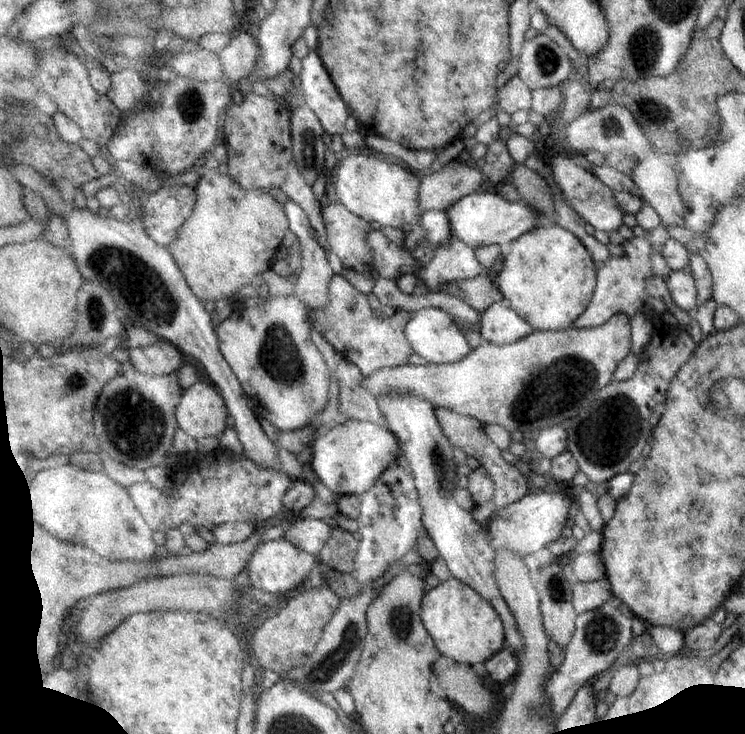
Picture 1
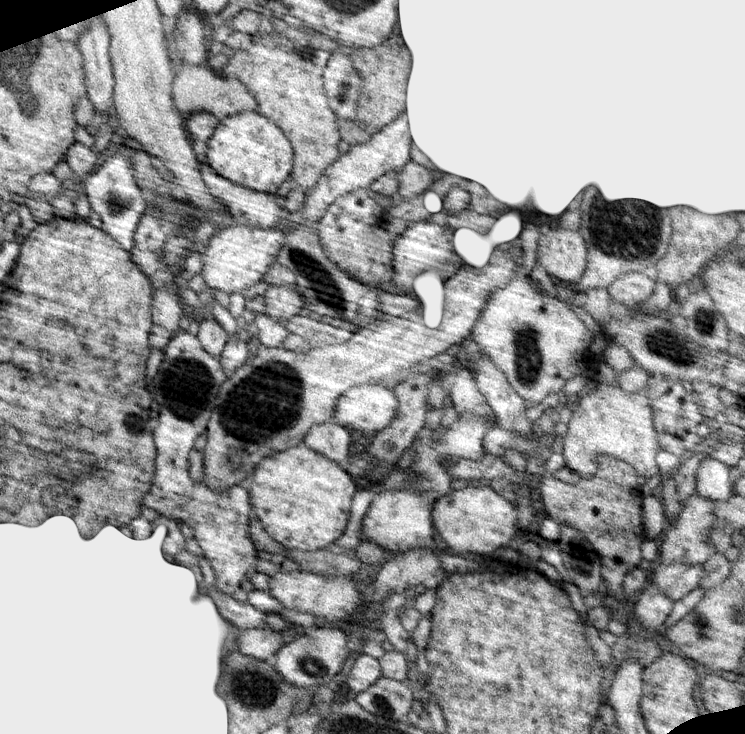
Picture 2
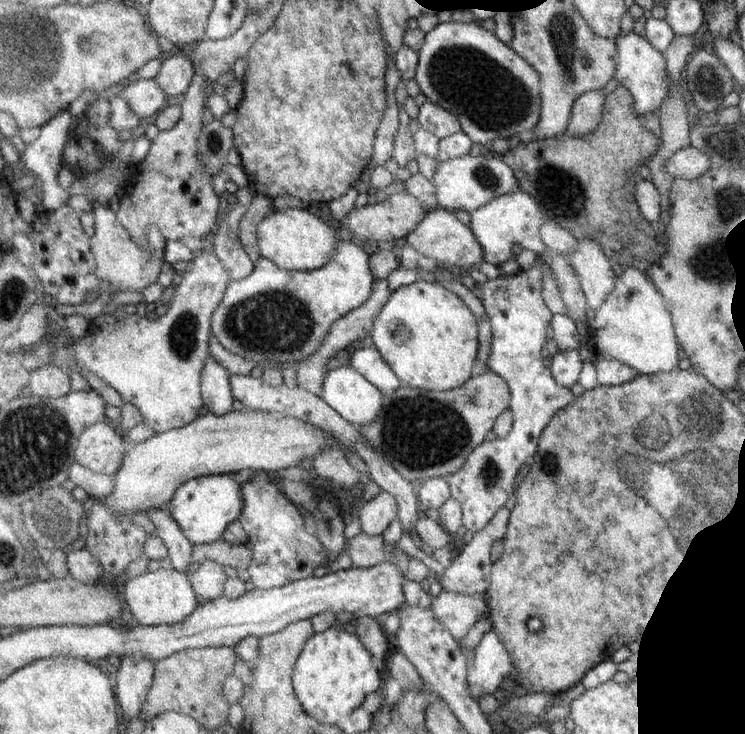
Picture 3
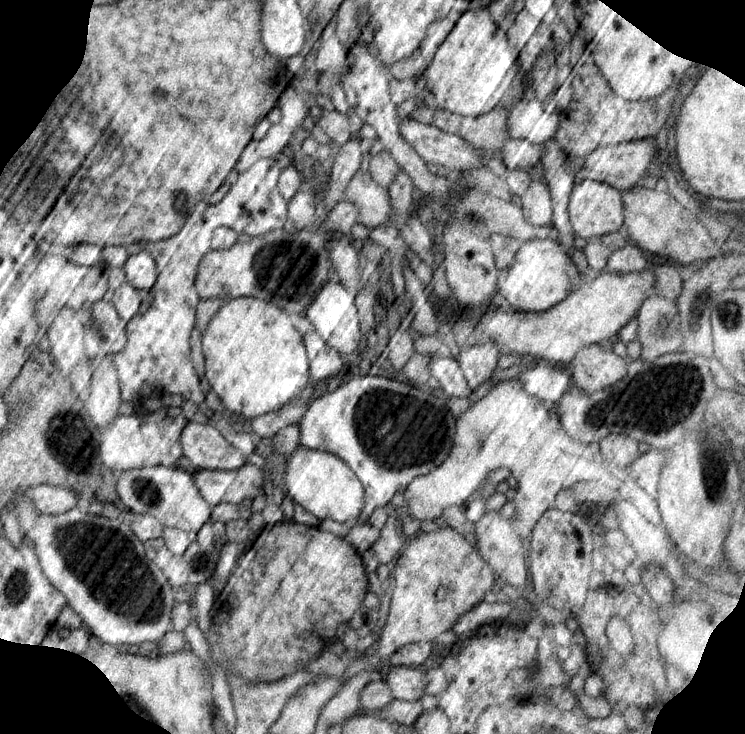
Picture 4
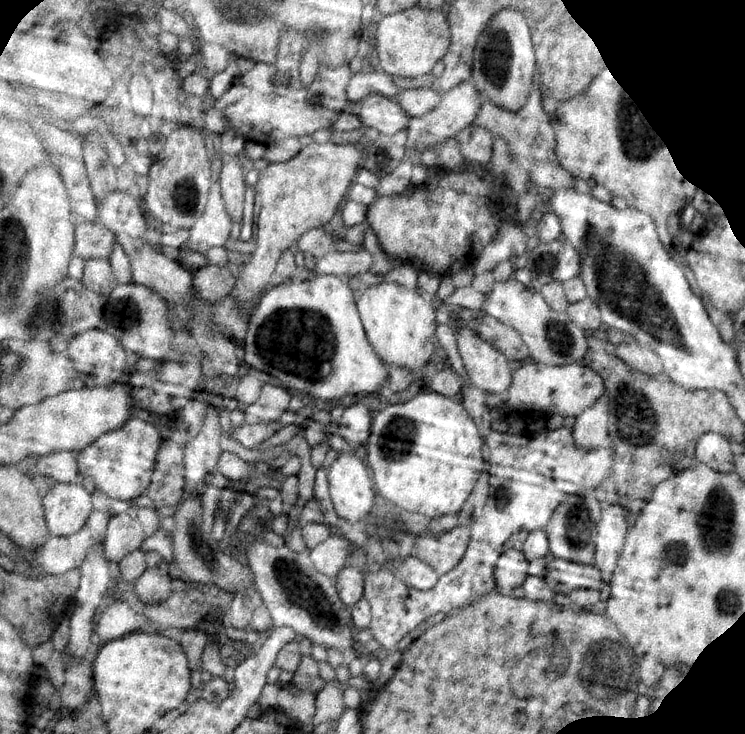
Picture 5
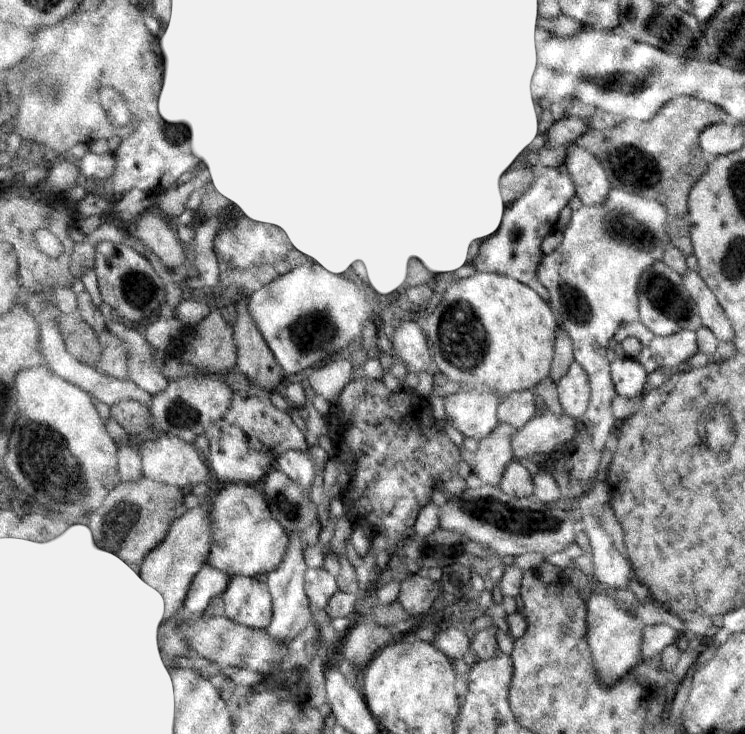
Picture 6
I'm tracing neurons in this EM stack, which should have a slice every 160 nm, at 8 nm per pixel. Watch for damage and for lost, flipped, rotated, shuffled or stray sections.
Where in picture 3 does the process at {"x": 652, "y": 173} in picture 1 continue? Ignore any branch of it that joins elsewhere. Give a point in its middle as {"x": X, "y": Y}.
{"x": 596, "y": 270}

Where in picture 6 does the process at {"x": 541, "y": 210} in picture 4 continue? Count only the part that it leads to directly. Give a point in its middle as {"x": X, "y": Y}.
{"x": 320, "y": 586}

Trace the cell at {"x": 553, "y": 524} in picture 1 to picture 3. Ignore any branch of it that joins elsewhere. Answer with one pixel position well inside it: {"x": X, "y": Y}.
{"x": 366, "y": 593}

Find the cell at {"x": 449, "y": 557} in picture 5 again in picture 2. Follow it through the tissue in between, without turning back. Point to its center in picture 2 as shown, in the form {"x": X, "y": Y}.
{"x": 267, "y": 404}

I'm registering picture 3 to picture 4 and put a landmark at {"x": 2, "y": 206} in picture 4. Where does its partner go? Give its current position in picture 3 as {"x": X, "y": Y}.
{"x": 719, "y": 385}

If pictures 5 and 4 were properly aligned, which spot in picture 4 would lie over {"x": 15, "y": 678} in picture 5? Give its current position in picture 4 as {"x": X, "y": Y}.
{"x": 599, "y": 36}

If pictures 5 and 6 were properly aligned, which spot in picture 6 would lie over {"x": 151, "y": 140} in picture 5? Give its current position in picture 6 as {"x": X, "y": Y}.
{"x": 74, "y": 265}

